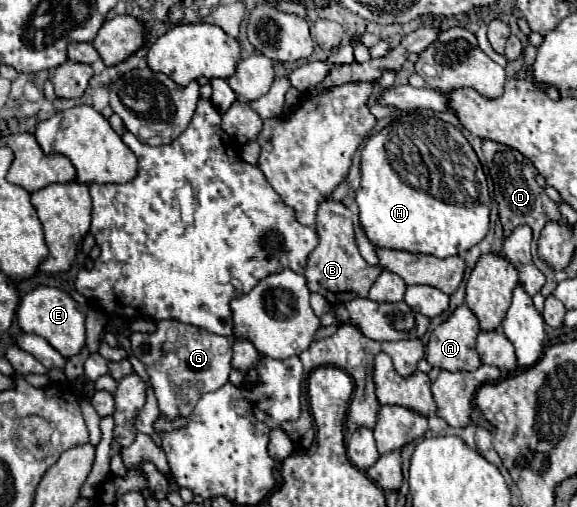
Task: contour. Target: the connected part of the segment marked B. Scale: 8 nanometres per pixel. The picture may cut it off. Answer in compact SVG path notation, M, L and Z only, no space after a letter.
M326 199L318 205L316 215L316 233L318 233L318 245L308 257L308 265L304 271L304 277L308 281L308 289L312 293L320 293L330 303L330 293L338 295L340 301L346 301L348 297L366 297L368 289L376 281L376 277L382 273L382 267L370 265L364 261L364 257L358 251L358 245L354 241L354 213L342 205L340 201Z

